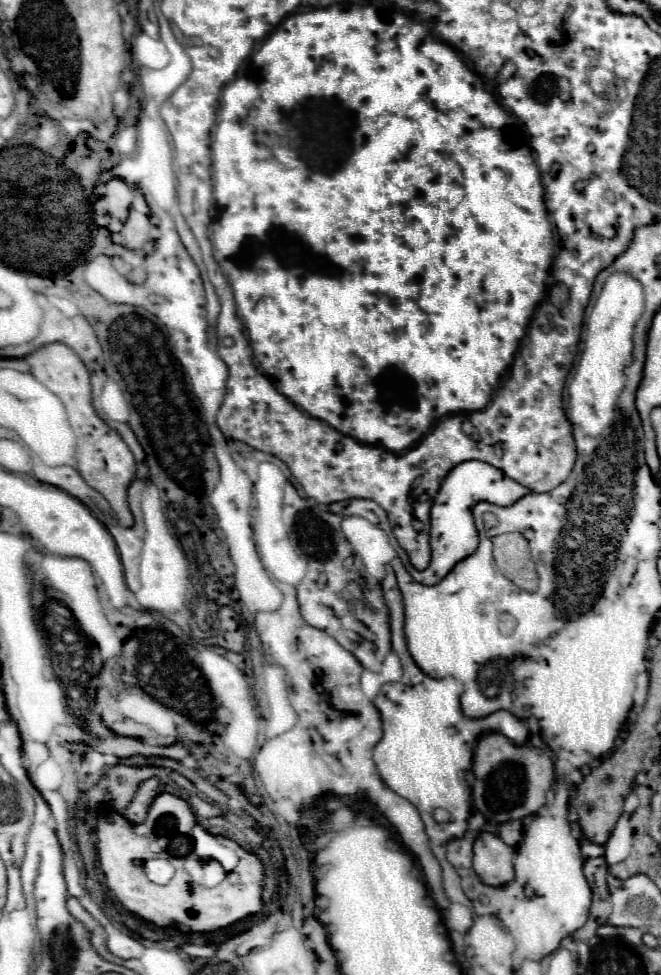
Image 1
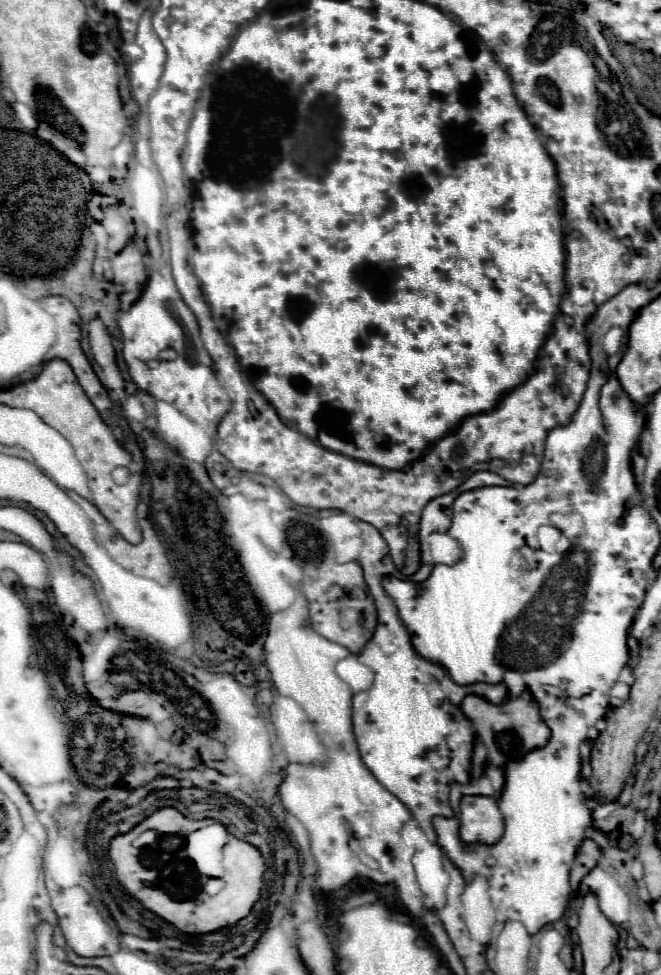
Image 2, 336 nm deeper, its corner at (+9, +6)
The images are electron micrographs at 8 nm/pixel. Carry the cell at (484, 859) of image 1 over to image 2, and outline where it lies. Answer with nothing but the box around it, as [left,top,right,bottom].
[459,797,503,845]

